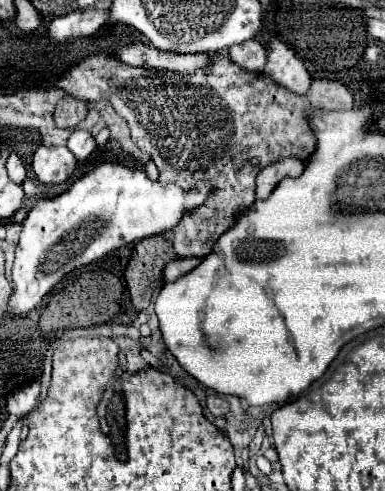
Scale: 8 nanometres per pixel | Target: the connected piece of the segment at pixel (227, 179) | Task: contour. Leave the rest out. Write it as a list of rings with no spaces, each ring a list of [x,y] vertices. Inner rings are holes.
[[[97,53],[61,73],[55,83],[85,101],[107,97],[129,123],[133,143],[157,165],[161,183],[177,183],[189,189],[195,181],[215,181],[215,197],[195,213],[187,213],[175,229],[165,233],[179,257],[205,257],[211,253],[219,237],[235,225],[237,215],[253,205],[257,169],[285,157],[307,159],[313,155],[317,139],[305,119],[307,111],[353,107],[353,95],[339,81],[315,79],[311,91],[299,97],[263,73],[241,69],[227,53],[215,53],[205,69],[187,75],[129,67]],[[251,159],[257,159],[259,165],[251,165]]]

